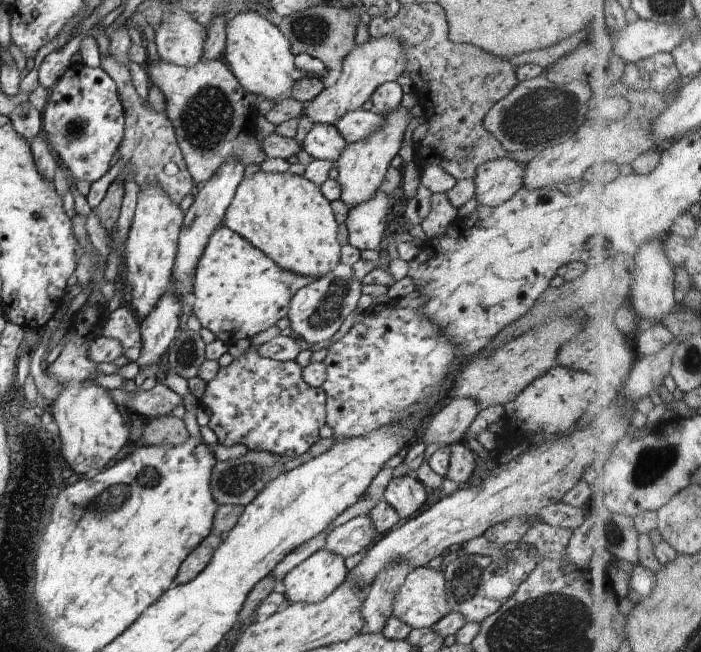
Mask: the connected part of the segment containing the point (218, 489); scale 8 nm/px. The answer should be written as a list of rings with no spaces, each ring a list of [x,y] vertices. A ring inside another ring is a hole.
[[[248,450],[248,452],[238,458],[229,458],[225,461],[218,461],[212,470],[212,480],[210,480],[210,490],[214,500],[220,505],[250,504],[272,480],[284,474],[286,462],[279,462],[283,455],[268,452],[268,450]]]

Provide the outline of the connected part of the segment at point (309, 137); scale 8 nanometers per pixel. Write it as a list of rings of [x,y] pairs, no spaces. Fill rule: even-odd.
[[[314,124],[306,134],[302,148],[312,156],[320,160],[337,162],[346,148],[346,140],[342,138],[336,126],[332,124]]]

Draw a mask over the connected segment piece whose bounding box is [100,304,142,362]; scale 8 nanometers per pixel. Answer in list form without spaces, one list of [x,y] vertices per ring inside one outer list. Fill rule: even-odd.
[[[124,304],[109,314],[104,326],[102,326],[101,336],[116,338],[122,344],[124,356],[134,362],[138,360],[142,352],[142,338],[140,334],[140,321],[132,308]]]

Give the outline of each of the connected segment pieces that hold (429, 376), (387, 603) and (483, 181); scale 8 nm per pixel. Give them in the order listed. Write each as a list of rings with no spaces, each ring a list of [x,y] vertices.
[[[394,305],[386,306],[374,316],[361,315],[360,322],[356,322],[348,333],[327,349],[328,355],[324,360],[326,382],[322,386],[327,396],[326,425],[334,430],[337,442],[366,436],[380,426],[404,422],[408,416],[424,412],[424,408],[438,398],[436,394],[442,390],[458,352],[458,346],[452,346],[440,328],[436,328],[436,324],[422,312],[412,308],[395,308]]]
[[[390,564],[386,566],[376,577],[368,598],[362,604],[362,618],[364,618],[364,626],[360,630],[360,634],[378,634],[383,632],[386,620],[392,615],[392,602],[396,592],[400,590],[400,586],[406,576],[412,572],[414,568],[410,564]]]
[[[517,155],[510,158],[498,158],[476,169],[474,184],[476,184],[476,200],[482,206],[498,206],[516,194],[524,182],[527,162],[522,162]]]

